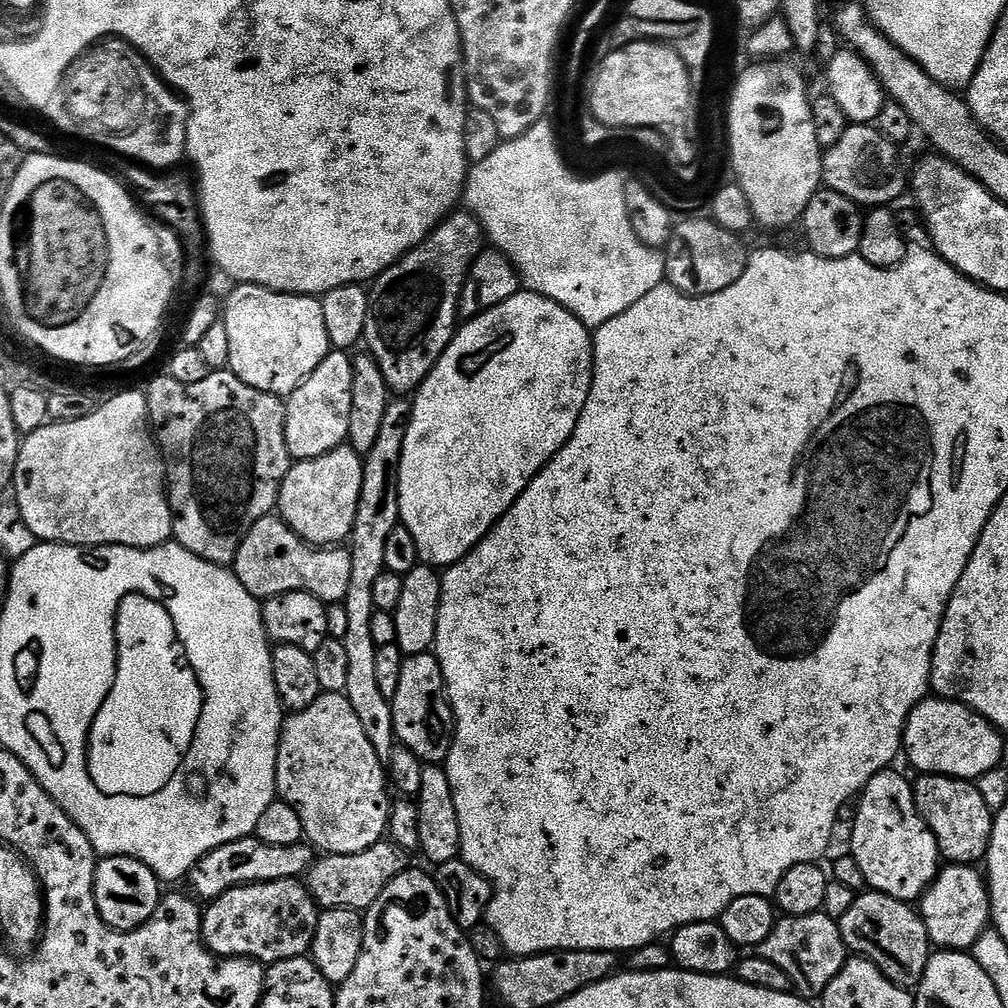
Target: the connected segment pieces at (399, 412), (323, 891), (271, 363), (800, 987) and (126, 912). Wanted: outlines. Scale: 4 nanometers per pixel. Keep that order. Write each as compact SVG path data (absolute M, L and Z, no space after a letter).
M396 398L386 410L386 418L382 418L382 430L374 441L374 450L363 457L364 477L362 478L362 494L358 502L358 514L352 527L350 537L350 590L346 590L346 598L342 602L346 610L347 629L343 639L346 655L350 660L350 680L346 693L350 706L354 706L354 714L358 714L358 722L362 722L362 730L366 730L366 738L370 738L370 746L376 753L387 758L392 753L396 740L396 727L392 717L392 705L382 698L378 690L378 682L374 679L374 662L376 661L376 643L370 638L370 618L376 611L374 606L374 581L378 574L385 572L386 538L390 538L390 530L400 524L400 507L398 506L398 490L396 476L400 472L402 446L406 442L406 430L412 417L412 400Z
M381 842L362 850L358 854L321 855L308 865L302 883L317 906L325 908L355 908L366 910L398 878L398 874L409 871L409 853L391 842Z
M236 284L228 301L222 304L222 322L230 338L230 362L228 368L246 386L287 398L307 376L314 374L328 356L332 343L326 334L326 322L322 319L322 306L315 296L294 296L290 292L271 292L257 284Z
M823 910L801 916L781 915L774 930L770 930L770 938L760 944L758 954L774 962L774 966L778 966L778 970L782 970L786 978L790 978L793 989L805 998L823 997L826 986L834 982L834 978L850 958L839 923Z
M129 856L97 859L92 874L92 893L100 921L118 932L133 932L154 914L162 899L162 882L140 860Z

